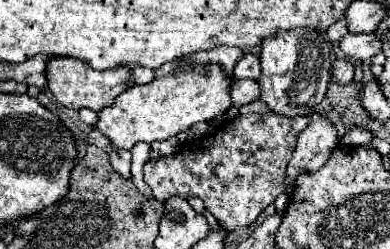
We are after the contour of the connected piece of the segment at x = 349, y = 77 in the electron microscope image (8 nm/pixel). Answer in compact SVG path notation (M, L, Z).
M336 60L332 64L332 80L346 86L354 80L354 66L348 60Z

